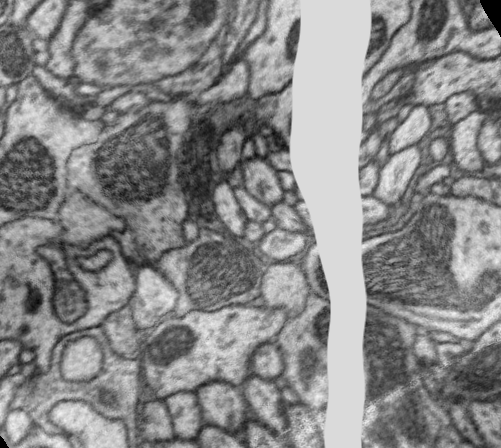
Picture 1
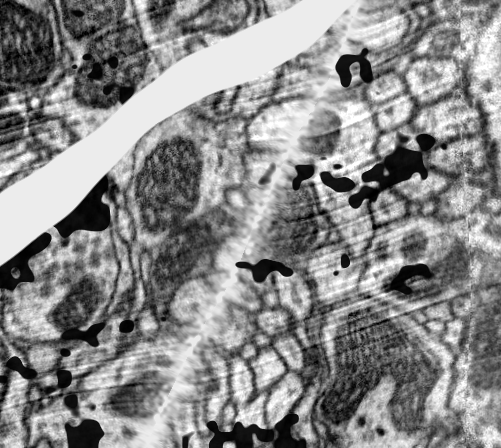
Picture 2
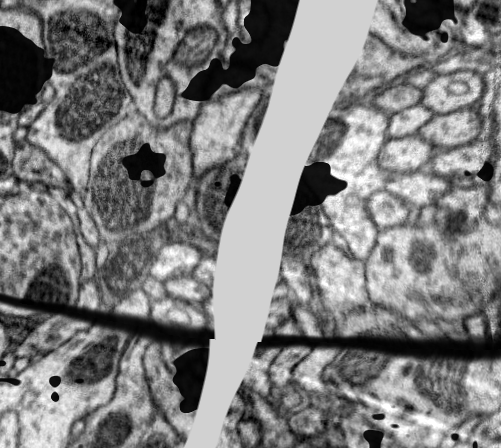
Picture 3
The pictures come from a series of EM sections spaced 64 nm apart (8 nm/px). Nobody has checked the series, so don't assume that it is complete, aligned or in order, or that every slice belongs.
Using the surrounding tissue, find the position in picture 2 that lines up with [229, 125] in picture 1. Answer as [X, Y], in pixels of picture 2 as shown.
[181, 298]

